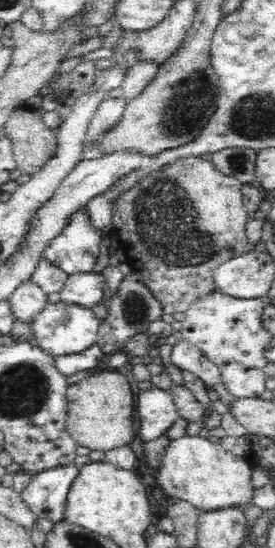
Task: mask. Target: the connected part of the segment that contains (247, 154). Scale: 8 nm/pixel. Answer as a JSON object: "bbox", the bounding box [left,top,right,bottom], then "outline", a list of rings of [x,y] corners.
{"bbox":[212,147,258,184],"outline":[[[231,147],[213,154],[212,163],[217,172],[251,184],[256,180],[257,155],[258,151],[253,149]]]}

